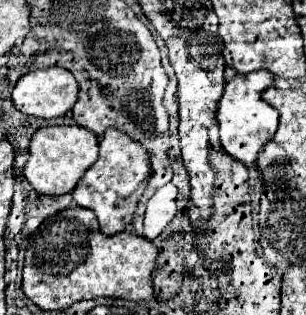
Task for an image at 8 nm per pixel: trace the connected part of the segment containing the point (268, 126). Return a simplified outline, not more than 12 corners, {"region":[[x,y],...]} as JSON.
{"region":[[273,73],[235,75],[217,107],[223,149],[243,165],[273,139]]}

